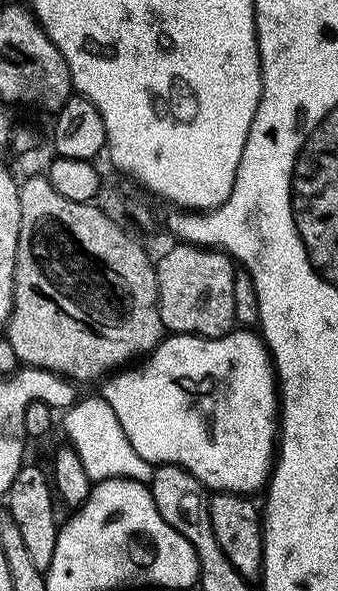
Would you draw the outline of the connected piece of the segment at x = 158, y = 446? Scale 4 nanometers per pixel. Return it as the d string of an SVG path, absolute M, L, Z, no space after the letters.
M237 328L230 333L224 334L222 338L198 338L196 334L173 334L172 336L169 336L169 339L166 337L164 340L158 341L157 346L154 347L152 353L141 362L143 363L142 366L137 366L134 370L129 370L131 368L122 369L120 372L114 373L112 376L104 379L103 385L105 385L105 387L99 391L100 397L104 399L104 402L111 408L111 412L115 412L115 416L119 420L119 424L127 436L127 440L131 440L131 448L135 448L135 452L139 452L139 456L143 456L143 460L147 460L150 464L165 463L167 465L181 466L187 472L193 474L194 477L201 482L203 487L208 488L213 492L228 492L231 494L244 494L249 496L254 493L252 490L258 489L257 491L260 491L262 487L268 483L275 461L275 451L277 449L277 439L279 437L279 391L277 389L277 376L273 368L273 359L269 357L269 350L265 347L265 339L261 337L260 333L253 331L252 334L251 331L253 330L249 328Z

